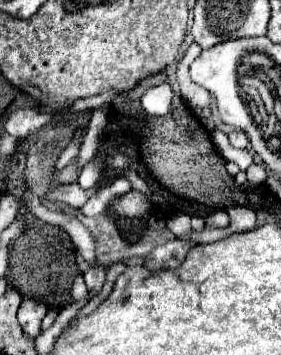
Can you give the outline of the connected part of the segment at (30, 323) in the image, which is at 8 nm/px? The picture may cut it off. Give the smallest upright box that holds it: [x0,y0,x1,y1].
[18,298,46,338]

